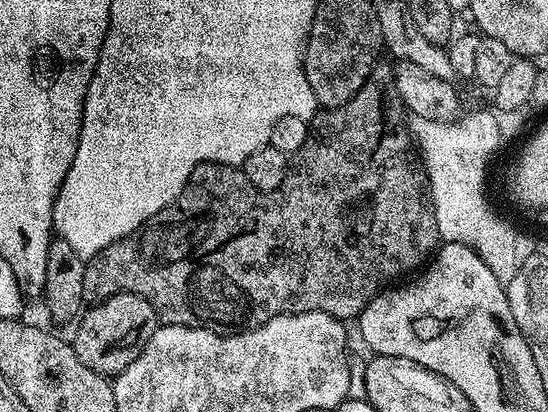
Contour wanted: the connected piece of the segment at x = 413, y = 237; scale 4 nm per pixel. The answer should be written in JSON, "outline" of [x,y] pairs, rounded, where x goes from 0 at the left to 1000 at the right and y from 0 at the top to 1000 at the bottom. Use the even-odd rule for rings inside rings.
{"outline":[[[688,150],[675,187],[668,187],[661,216],[653,216],[653,226],[646,226],[646,235],[639,235],[631,255],[586,267],[577,286],[568,291],[558,342],[551,342],[551,362],[544,362],[540,374],[531,379],[526,417],[505,464],[464,459],[464,449],[449,439],[438,405],[422,405],[411,396],[361,398],[347,420],[332,468],[308,502],[274,527],[250,561],[237,566],[228,580],[217,580],[215,587],[204,590],[159,631],[153,648],[153,667],[161,677],[157,687],[161,706],[153,714],[155,738],[173,740],[215,711],[245,711],[274,731],[285,772],[294,786],[383,799],[396,803],[401,813],[432,813],[438,803],[454,803],[471,789],[485,789],[485,779],[509,765],[586,755],[602,760],[611,774],[622,779],[648,777],[684,716],[693,714],[710,689],[723,682],[714,677],[723,677],[743,658],[757,660],[772,650],[783,636],[790,612],[797,607],[805,575],[792,527],[788,468],[781,459],[781,422],[774,417],[774,398],[755,364],[746,291],[743,286],[737,291],[741,262],[726,226],[723,177],[714,150],[708,150],[710,155],[701,150]]]}

